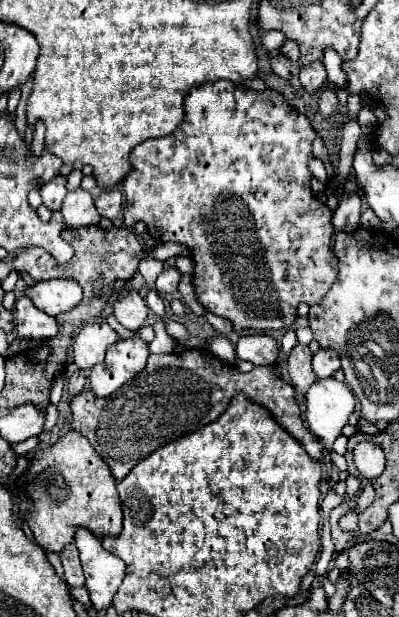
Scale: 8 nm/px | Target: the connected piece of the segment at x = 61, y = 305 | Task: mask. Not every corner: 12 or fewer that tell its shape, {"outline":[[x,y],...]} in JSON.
{"outline":[[71,279],[39,281],[25,295],[51,317],[71,311],[83,289]]}

